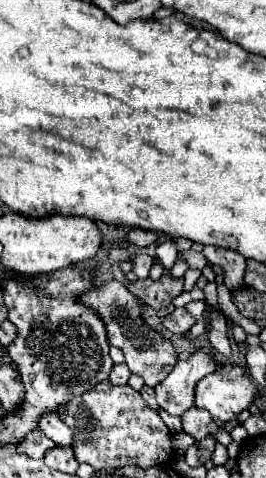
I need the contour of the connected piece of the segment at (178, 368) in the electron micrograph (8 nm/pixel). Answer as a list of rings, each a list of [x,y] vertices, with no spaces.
[[[198,349],[188,361],[178,361],[172,373],[154,389],[160,407],[182,417],[194,405],[194,387],[196,383],[214,371],[212,349]]]

